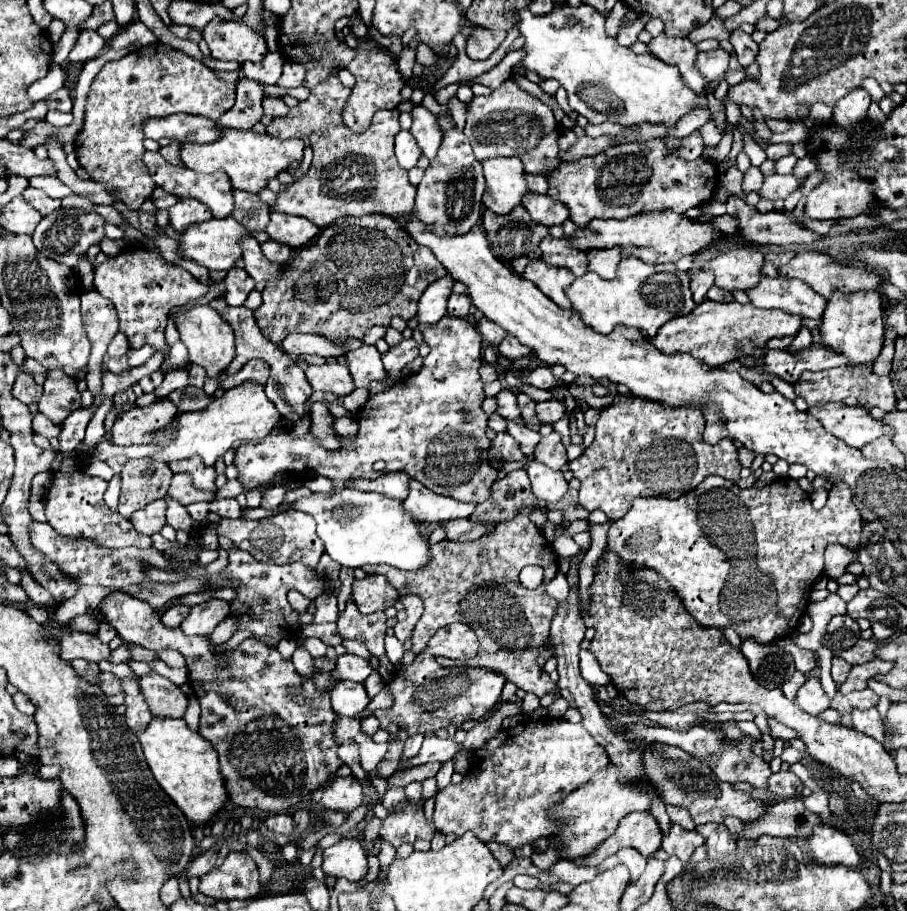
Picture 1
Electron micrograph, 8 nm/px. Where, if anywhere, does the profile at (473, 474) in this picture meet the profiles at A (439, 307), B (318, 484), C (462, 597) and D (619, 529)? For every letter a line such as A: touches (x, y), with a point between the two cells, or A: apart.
A: touches (433, 322)
B: touches (325, 477)
C: apart
D: apart

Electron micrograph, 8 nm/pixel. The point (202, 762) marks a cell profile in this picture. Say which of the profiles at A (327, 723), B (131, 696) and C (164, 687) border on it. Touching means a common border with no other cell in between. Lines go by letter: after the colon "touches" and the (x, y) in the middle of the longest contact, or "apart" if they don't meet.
A: touches (218, 762)
B: touches (146, 727)
C: touches (168, 717)

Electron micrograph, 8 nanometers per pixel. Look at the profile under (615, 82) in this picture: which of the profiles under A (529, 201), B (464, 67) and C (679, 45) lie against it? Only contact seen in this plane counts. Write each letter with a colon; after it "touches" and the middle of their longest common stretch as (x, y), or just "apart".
A: apart
B: touches (517, 27)
C: touches (678, 72)

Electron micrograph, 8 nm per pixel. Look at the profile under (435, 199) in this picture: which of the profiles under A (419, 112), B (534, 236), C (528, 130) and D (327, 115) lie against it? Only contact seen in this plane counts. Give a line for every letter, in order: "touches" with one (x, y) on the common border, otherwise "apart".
A: touches (437, 148)
B: touches (481, 216)
C: touches (470, 146)
D: touches (414, 199)

